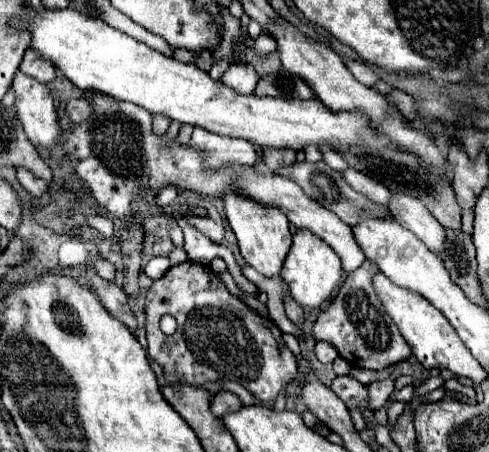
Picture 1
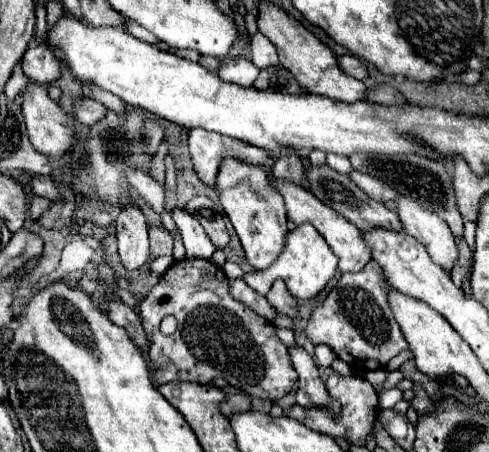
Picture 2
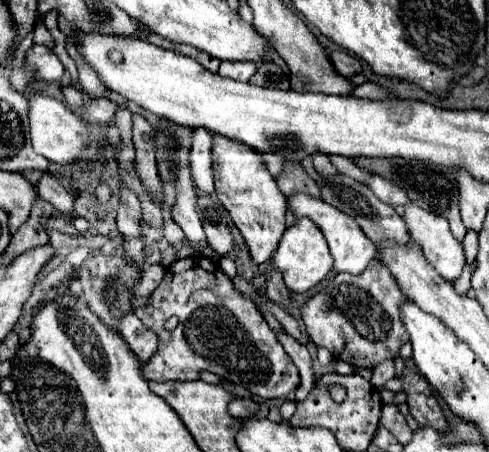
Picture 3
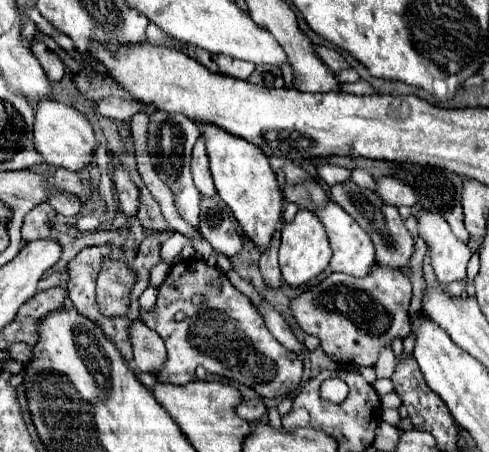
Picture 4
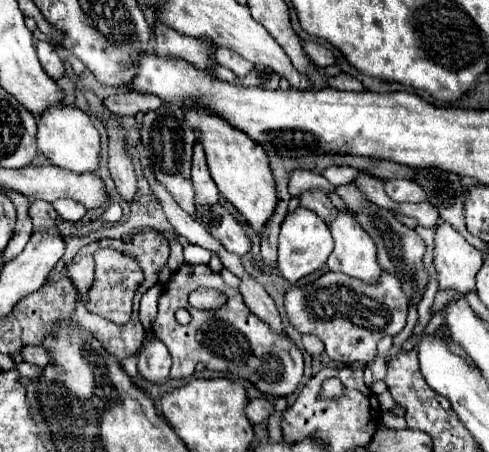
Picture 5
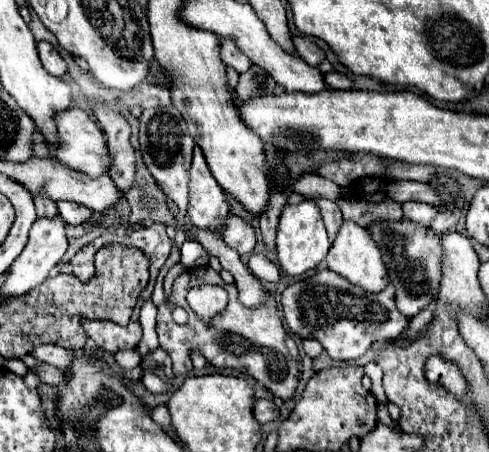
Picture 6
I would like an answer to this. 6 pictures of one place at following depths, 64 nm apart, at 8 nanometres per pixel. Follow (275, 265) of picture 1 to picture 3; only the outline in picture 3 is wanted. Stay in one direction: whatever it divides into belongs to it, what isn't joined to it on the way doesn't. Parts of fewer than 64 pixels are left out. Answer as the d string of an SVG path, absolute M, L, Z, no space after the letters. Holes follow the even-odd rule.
M214 134L214 142L212 142L212 170L214 170L218 200L230 212L236 228L244 236L254 262L262 264L274 254L280 236L286 230L284 214L288 202L284 194L280 192L274 176L268 172L262 156L256 150L252 150L244 142L230 140L220 134Z

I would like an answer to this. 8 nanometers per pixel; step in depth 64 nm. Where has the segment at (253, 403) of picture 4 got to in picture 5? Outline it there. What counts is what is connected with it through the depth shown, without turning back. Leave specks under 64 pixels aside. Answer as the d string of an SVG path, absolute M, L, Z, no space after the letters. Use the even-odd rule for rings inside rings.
M258 398L258 400L250 400L246 406L246 414L250 418L252 424L262 424L270 418L270 414L274 412L274 404L268 398Z

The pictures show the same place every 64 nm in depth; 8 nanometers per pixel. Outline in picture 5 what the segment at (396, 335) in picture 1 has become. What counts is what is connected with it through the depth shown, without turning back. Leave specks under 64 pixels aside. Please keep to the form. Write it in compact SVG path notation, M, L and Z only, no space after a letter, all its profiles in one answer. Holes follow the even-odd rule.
M326 272L316 282L306 284L302 288L292 288L284 294L284 308L286 308L290 324L300 334L318 336L326 346L326 354L340 364L368 364L368 362L372 362L376 356L378 340L382 340L384 336L396 336L404 328L406 314L408 314L406 302L408 300L404 298L400 280L396 276L390 276L388 272L382 272L380 284L374 284L374 286L368 286L360 280L352 280L344 274Z

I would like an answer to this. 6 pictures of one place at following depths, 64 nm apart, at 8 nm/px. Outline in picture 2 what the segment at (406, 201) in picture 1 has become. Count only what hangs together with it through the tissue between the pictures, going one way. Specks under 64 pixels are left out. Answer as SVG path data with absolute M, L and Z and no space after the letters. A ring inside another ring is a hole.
M400 196L400 200L396 200L396 206L396 214L402 220L404 232L416 238L432 256L432 260L450 274L458 264L460 252L448 224L406 196Z

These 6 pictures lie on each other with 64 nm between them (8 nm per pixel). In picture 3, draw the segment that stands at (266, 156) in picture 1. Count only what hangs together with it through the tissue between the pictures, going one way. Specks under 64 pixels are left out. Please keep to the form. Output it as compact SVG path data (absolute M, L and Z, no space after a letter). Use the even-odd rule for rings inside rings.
M288 162L286 170L276 180L278 180L278 188L282 190L282 194L286 198L290 198L298 192L308 194L312 198L320 198L318 184L304 172L304 168L298 162Z

